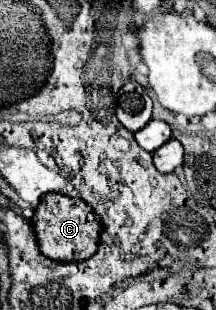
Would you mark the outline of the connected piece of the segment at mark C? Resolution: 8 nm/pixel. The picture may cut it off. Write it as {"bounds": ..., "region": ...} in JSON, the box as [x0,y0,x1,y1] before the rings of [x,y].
{"bounds":[32,193,102,261],"region":[[[48,193],[36,207],[36,213],[32,217],[32,225],[38,233],[38,247],[42,255],[46,255],[52,261],[86,261],[90,255],[98,251],[100,235],[102,235],[102,221],[92,211],[84,199],[60,195],[60,193]]]}

